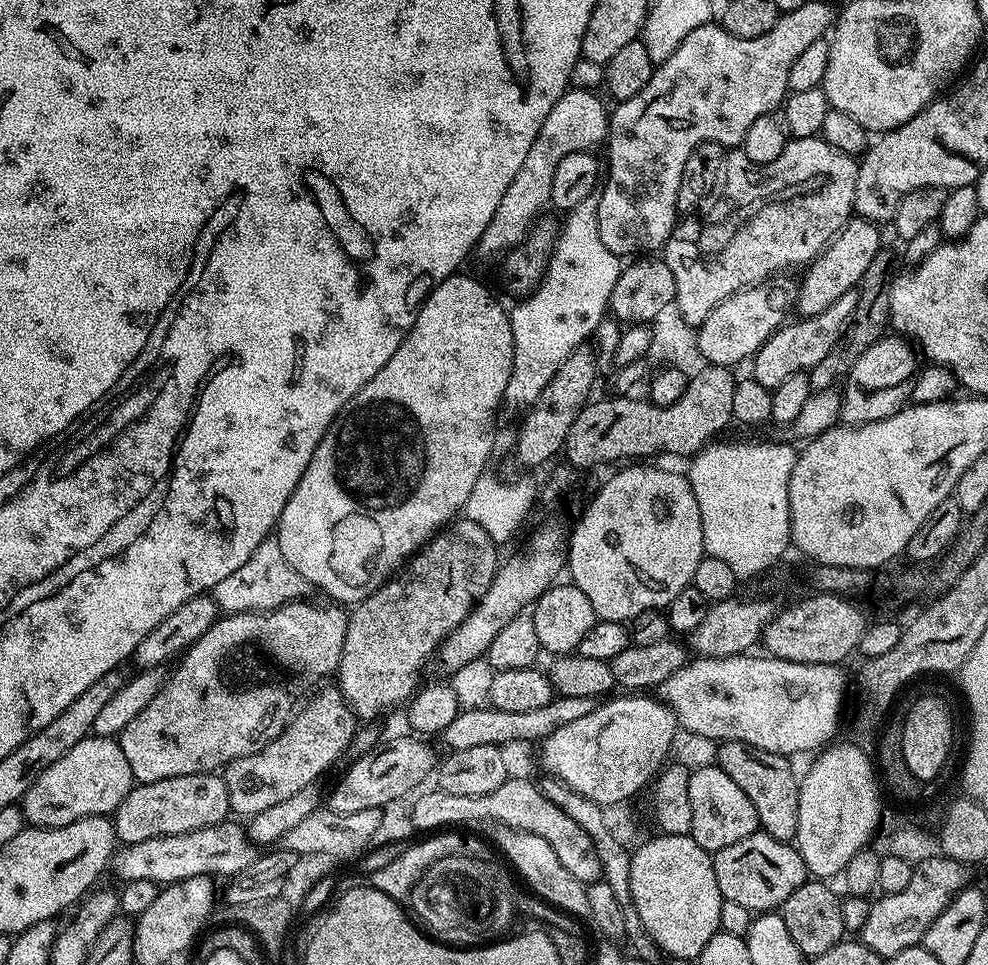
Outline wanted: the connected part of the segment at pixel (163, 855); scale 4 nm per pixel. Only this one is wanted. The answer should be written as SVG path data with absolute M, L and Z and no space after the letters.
M226 819L220 824L206 826L193 832L146 838L146 842L117 847L110 861L110 872L124 884L145 880L161 886L181 884L186 878L195 876L235 877L237 872L254 862L258 852L245 825L243 828L240 824L232 823L231 819Z

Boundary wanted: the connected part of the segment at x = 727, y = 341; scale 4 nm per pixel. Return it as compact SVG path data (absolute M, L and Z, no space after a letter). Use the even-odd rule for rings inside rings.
M776 282L753 284L726 298L705 318L695 333L700 355L709 364L737 366L756 355L756 351L776 333L776 329L785 323L788 307L793 307L794 296L780 292Z

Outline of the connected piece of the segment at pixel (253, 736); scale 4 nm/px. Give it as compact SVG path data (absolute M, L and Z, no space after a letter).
M310 603L284 604L272 611L233 612L221 615L212 623L210 630L206 630L206 634L202 634L202 638L198 638L198 642L194 642L191 648L183 653L178 662L180 665L173 672L170 672L170 675L165 679L162 690L154 698L154 702L150 702L150 706L146 706L146 710L142 710L142 714L138 714L138 718L134 718L134 722L129 722L126 730L120 732L118 739L122 746L122 754L126 754L126 762L130 762L133 781L149 784L150 782L158 782L162 778L178 778L182 774L215 773L217 770L227 768L230 762L234 762L238 758L246 758L250 754L262 750L275 736L280 734L289 719L290 713L293 711L292 699L303 688L310 687L315 680L320 680L323 676L330 675L331 672L333 675L340 667L342 642L346 638L346 626L348 625L348 616L345 609L340 606L318 608Z

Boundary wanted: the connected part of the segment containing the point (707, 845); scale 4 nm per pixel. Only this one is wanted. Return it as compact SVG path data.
M717 766L693 768L691 773L690 810L694 822L690 835L694 838L694 842L698 842L698 846L715 854L726 850L726 846L734 846L734 842L742 842L742 838L757 832L761 827L758 810L730 775Z

